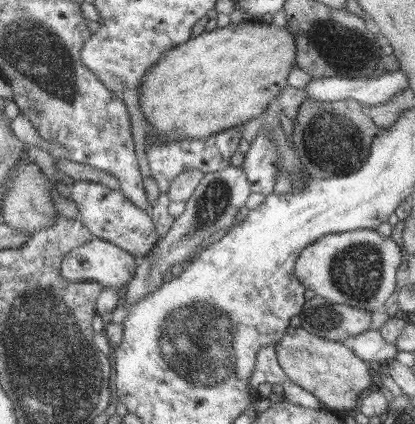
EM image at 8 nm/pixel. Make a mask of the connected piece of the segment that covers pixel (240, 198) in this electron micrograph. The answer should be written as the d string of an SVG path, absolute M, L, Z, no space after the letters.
M229 165L214 173L204 173L190 198L185 201L184 210L174 218L168 232L154 240L156 244L148 250L148 254L136 260L134 274L126 286L125 306L138 303L140 298L150 295L157 289L163 283L164 274L172 265L179 263L186 266L190 262L187 260L188 255L197 250L200 242L222 228L226 231L236 221L236 212L244 206L250 192L248 179L241 166L236 168Z

